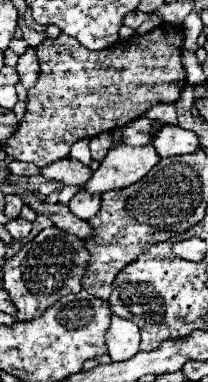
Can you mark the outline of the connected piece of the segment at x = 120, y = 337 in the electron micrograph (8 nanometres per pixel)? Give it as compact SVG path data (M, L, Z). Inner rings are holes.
M113 314L111 326L107 330L109 356L117 362L133 358L139 352L139 342L141 342L141 330L137 328L137 324Z

